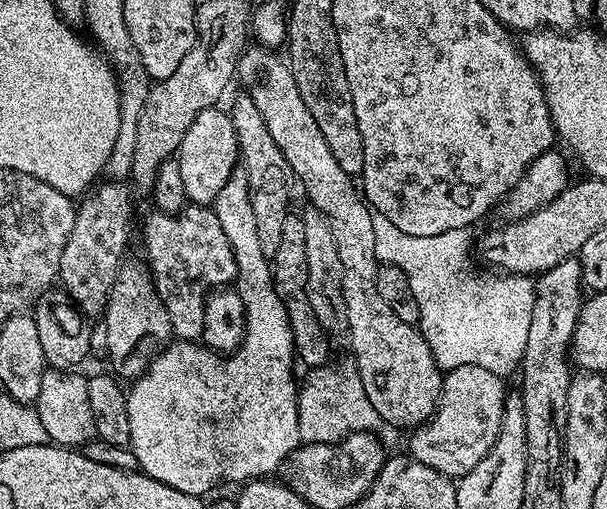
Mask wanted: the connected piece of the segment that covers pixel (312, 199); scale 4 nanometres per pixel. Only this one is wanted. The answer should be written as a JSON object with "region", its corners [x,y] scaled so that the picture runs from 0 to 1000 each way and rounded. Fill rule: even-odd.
{"region":[[[427,88],[410,90],[395,108],[395,126],[389,130],[389,143],[392,149],[392,163],[397,163],[400,177],[418,198],[418,206],[425,206],[425,222],[432,222],[432,238],[438,238],[438,253],[445,253],[445,269],[451,269],[451,279],[458,285],[458,293],[465,293],[465,308],[471,308],[471,316],[478,316],[478,332],[483,346],[501,365],[501,375],[507,381],[506,397],[530,417],[537,426],[537,434],[544,434],[544,458],[550,458],[550,481],[557,489],[557,505],[563,513],[563,583],[567,597],[570,597],[570,615],[573,617],[573,648],[572,656],[580,658],[580,697],[586,717],[586,731],[596,741],[596,764],[603,764],[603,780],[610,780],[610,796],[619,809],[624,811],[628,825],[636,833],[647,831],[652,839],[672,839],[671,843],[684,843],[705,829],[712,821],[712,813],[718,807],[718,788],[725,780],[725,766],[731,754],[731,737],[723,717],[717,709],[715,694],[710,692],[710,682],[697,662],[690,640],[662,631],[662,623],[656,623],[649,615],[649,607],[636,591],[636,583],[629,583],[629,576],[619,564],[623,560],[623,536],[626,534],[628,519],[623,515],[618,501],[616,481],[616,434],[614,413],[606,405],[595,369],[590,365],[588,354],[582,346],[570,340],[570,332],[562,332],[557,326],[557,316],[550,316],[550,301],[544,301],[544,293],[537,285],[537,269],[530,269],[530,253],[524,253],[524,246],[517,238],[517,228],[511,224],[511,214],[504,214],[504,198],[498,198],[498,183],[491,183],[491,167],[484,159],[484,143],[479,132],[466,114],[461,116],[453,98]]]}

